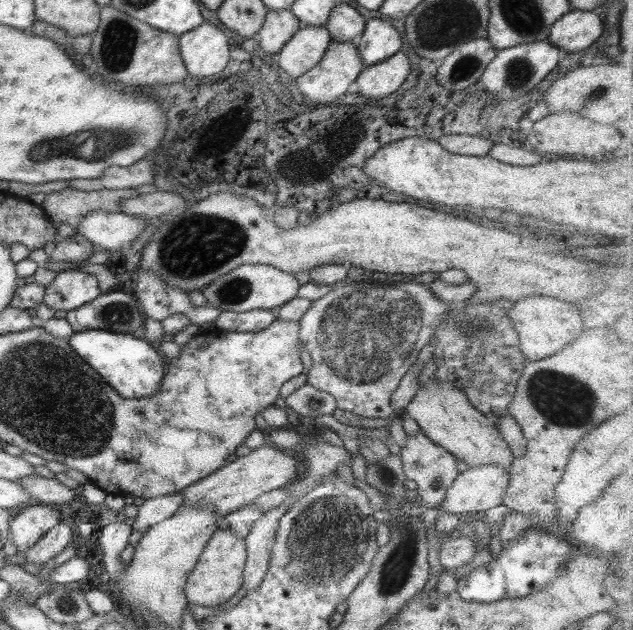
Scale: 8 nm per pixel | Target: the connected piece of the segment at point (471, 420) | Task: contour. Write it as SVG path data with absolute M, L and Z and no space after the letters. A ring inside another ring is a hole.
M431 378L423 388L418 388L403 411L435 446L445 449L457 461L463 461L468 469L477 465L498 465L509 472L510 464L514 463L514 455L491 422L491 418L479 413L468 402L466 395L450 383L434 381Z

